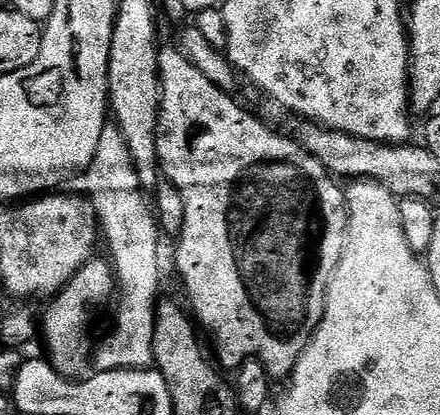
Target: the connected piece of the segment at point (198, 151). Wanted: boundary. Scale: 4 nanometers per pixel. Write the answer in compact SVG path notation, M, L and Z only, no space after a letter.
M162 48L158 52L157 74L161 76L161 110L157 116L157 154L159 169L164 180L171 182L179 191L179 195L183 195L183 229L180 237L176 238L175 245L177 245L177 273L185 284L186 295L189 296L188 308L196 324L198 326L201 324L205 328L206 335L213 340L213 349L218 357L216 360L222 370L236 371L247 359L256 359L269 373L270 378L288 378L302 351L309 346L313 332L317 330L323 319L329 280L331 275L335 275L335 267L339 267L339 259L343 255L349 226L349 206L345 204L345 189L337 186L338 182L334 180L329 170L323 168L319 159L311 156L292 136L284 137L283 134L268 129L255 114L248 113L241 105L236 105L233 102L234 98L219 87L215 87L215 83L211 83L211 79L207 79L203 71L196 69L183 56L180 49Z

